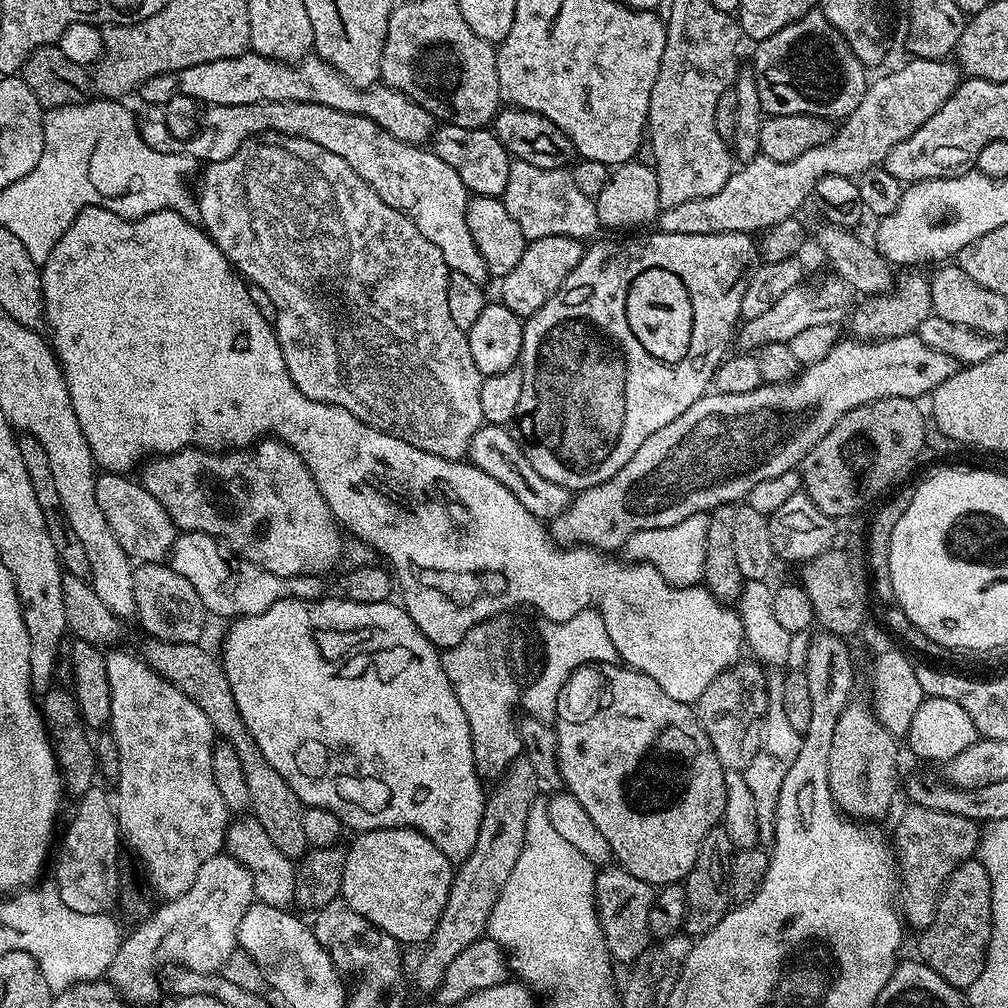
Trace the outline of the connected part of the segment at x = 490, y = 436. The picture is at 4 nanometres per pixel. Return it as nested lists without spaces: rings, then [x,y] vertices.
[[[503,424],[480,425],[480,429],[470,438],[468,447],[467,463],[474,465],[482,474],[490,474],[490,478],[495,478],[497,482],[502,482],[530,514],[534,514],[545,522],[550,522],[562,514],[562,510],[568,508],[568,503],[572,500],[573,493],[566,486],[558,486],[558,482],[550,482],[550,478],[542,478],[534,466],[530,466],[530,458],[522,454],[518,442],[512,436],[511,431]]]

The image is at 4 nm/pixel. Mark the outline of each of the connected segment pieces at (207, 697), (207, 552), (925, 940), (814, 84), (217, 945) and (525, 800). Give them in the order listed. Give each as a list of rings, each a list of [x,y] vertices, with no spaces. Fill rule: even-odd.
[[[144,638],[138,649],[144,663],[152,667],[162,678],[169,680],[186,698],[190,698],[210,718],[217,737],[236,751],[242,762],[242,774],[246,777],[246,786],[250,789],[251,815],[270,834],[270,842],[282,850],[289,860],[296,862],[308,851],[310,845],[302,827],[302,814],[305,805],[300,803],[298,794],[290,790],[286,778],[266,762],[266,754],[258,750],[258,742],[246,730],[246,722],[242,722],[242,714],[238,714],[238,705],[234,703],[234,693],[230,691],[230,682],[224,673],[224,665],[216,660],[200,644],[175,644],[164,640]]]
[[[180,532],[177,535],[170,553],[170,567],[182,574],[182,578],[186,578],[194,590],[198,590],[202,606],[213,617],[257,616],[270,610],[270,606],[279,600],[318,600],[325,595],[325,581],[321,577],[275,576],[249,560],[226,554],[220,541],[201,532]]]
[[[973,858],[962,862],[944,884],[944,893],[936,903],[934,922],[923,929],[919,959],[929,964],[950,986],[966,990],[978,982],[992,933],[992,891],[986,866]]]
[[[819,10],[807,12],[802,18],[798,18],[798,22],[794,22],[790,26],[786,26],[782,30],[778,30],[778,34],[770,34],[770,38],[759,41],[755,45],[756,57],[750,61],[751,67],[756,73],[756,81],[758,82],[758,98],[762,98],[762,106],[768,116],[785,116],[786,114],[806,114],[807,116],[820,116],[823,120],[833,122],[843,121],[844,117],[849,116],[854,110],[854,106],[858,106],[858,102],[862,102],[862,98],[866,94],[870,83],[870,76],[866,71],[866,67],[862,62],[854,56],[854,51],[846,42],[846,38],[827,21],[826,15]]]
[[[227,854],[206,858],[198,878],[194,878],[194,886],[186,894],[163,901],[156,913],[153,911],[137,923],[141,924],[132,936],[121,939],[118,954],[108,967],[107,979],[129,1005],[152,1004],[162,992],[158,974],[156,978],[160,964],[168,966],[175,962],[198,972],[220,972],[226,958],[237,951],[238,926],[242,926],[242,918],[252,903],[254,882],[242,862]]]
[[[527,758],[515,760],[493,788],[496,789],[487,793],[484,802],[478,842],[474,842],[474,850],[470,850],[466,859],[459,861],[438,926],[423,949],[424,957],[416,964],[416,984],[422,991],[428,992],[424,994],[435,993],[442,982],[442,974],[446,974],[446,966],[450,966],[450,962],[454,962],[466,946],[485,935],[494,902],[498,902],[498,894],[502,894],[502,886],[506,886],[506,878],[510,878],[510,870],[514,870],[518,854],[522,854],[526,818],[532,803],[542,792],[538,774],[534,774],[534,766],[530,766]]]

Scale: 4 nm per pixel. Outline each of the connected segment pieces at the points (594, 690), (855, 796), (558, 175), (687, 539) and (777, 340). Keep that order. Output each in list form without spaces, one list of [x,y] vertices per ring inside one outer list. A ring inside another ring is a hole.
[[[619,663],[584,664],[578,670],[574,670],[568,684],[562,686],[554,727],[558,738],[558,766],[566,791],[582,804],[587,814],[590,814],[590,819],[598,826],[599,833],[609,842],[610,850],[619,867],[634,874],[634,878],[642,878],[642,882],[653,886],[679,884],[687,880],[690,870],[694,870],[702,838],[706,838],[709,830],[723,821],[726,810],[725,768],[720,764],[718,754],[714,754],[714,746],[710,746],[710,738],[700,725],[700,719],[696,717],[695,707],[678,702],[678,698],[670,698],[670,694],[666,694],[666,690],[662,690],[662,686],[654,682],[654,678],[636,672],[633,668],[621,666]]]
[[[850,702],[842,711],[838,722],[834,726],[834,738],[830,742],[830,754],[828,755],[828,769],[830,770],[830,790],[834,802],[840,808],[840,811],[846,816],[855,818],[860,822],[880,822],[884,815],[888,812],[888,807],[892,804],[892,799],[896,796],[896,744],[898,744],[897,737],[890,734],[890,730],[886,730],[886,726],[882,726],[882,722],[878,722],[875,712],[867,703],[856,704],[857,702]]]
[[[513,160],[510,179],[506,181],[502,199],[510,218],[518,222],[525,241],[547,236],[569,236],[584,242],[595,237],[595,232],[600,232],[602,228],[595,199],[582,194],[582,190],[578,190],[574,182],[571,171],[563,168],[542,170],[542,166],[530,166],[530,162]]]
[[[708,513],[690,514],[682,522],[658,530],[638,530],[622,549],[623,555],[632,562],[647,562],[659,568],[666,582],[673,588],[691,588],[701,583],[706,562],[706,526]]]
[[[829,278],[822,281],[817,288],[808,287],[801,286],[790,290],[790,294],[782,294],[782,298],[778,298],[778,302],[770,306],[770,310],[765,310],[758,318],[744,320],[738,328],[738,344],[744,347],[741,349],[756,350],[765,344],[787,344],[796,334],[810,326],[836,326],[840,324],[840,319],[844,320],[849,315],[854,293],[848,285]]]

